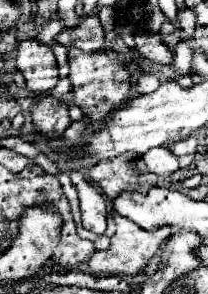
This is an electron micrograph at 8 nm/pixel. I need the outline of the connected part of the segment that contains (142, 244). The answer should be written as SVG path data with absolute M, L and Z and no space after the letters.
M116 212L112 216L114 216L114 222L116 222L118 230L116 230L116 234L112 236L110 242L116 242L116 246L112 246L106 252L94 252L90 262L88 262L88 272L94 274L94 276L108 276L108 274L132 276L132 274L140 274L142 266L160 250L160 244L170 236L170 230L160 228L156 232L146 232L144 228L138 228L138 224L134 224L132 220L116 216Z

